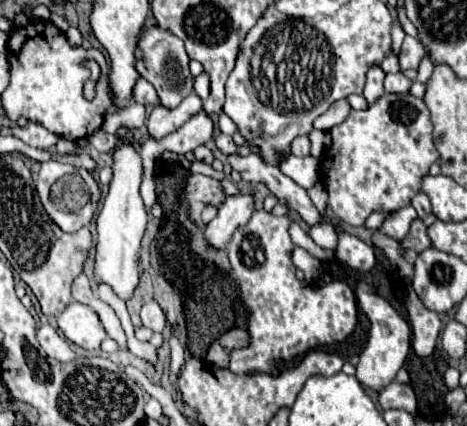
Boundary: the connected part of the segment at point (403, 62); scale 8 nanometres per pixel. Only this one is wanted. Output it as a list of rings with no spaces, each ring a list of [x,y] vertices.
[[[407,35],[405,41],[403,41],[403,45],[401,45],[401,53],[399,53],[399,65],[401,65],[401,69],[403,71],[405,69],[417,69],[421,57],[423,57],[421,45],[417,43],[417,39],[413,39],[413,37]]]

